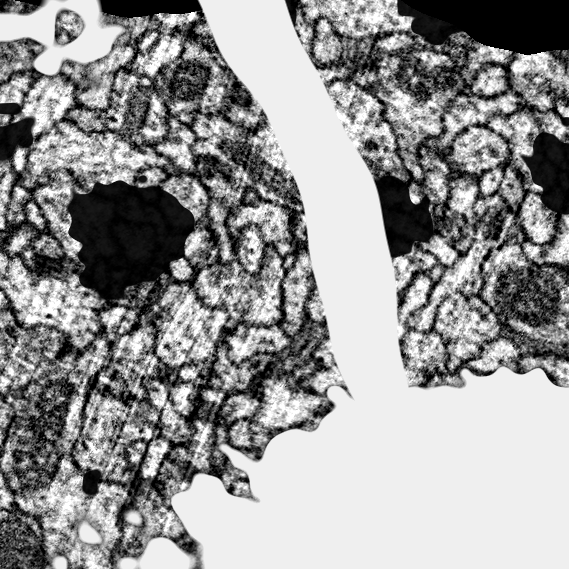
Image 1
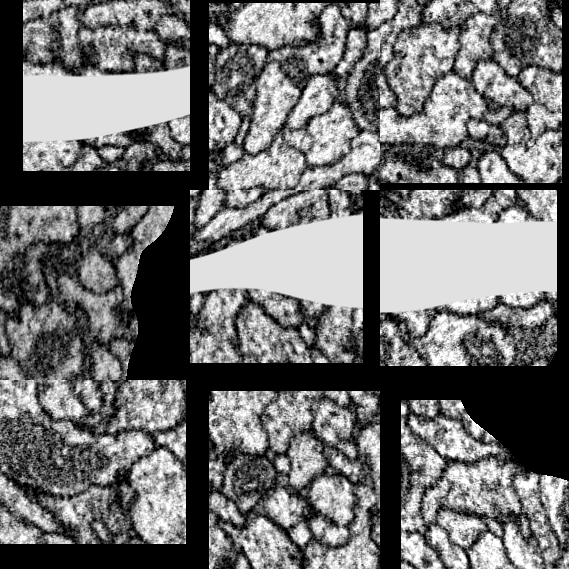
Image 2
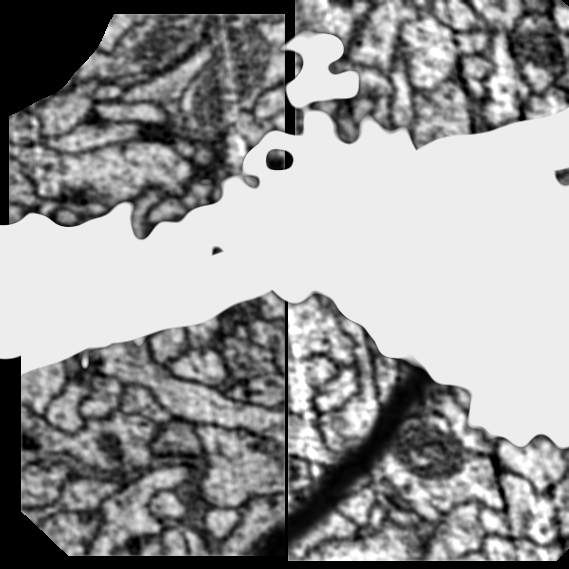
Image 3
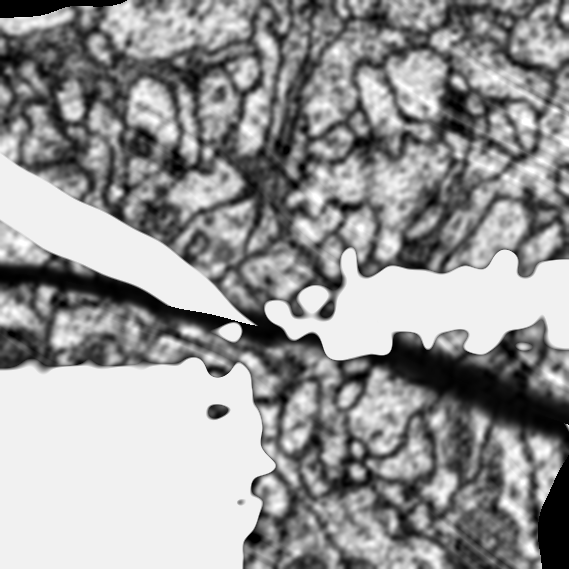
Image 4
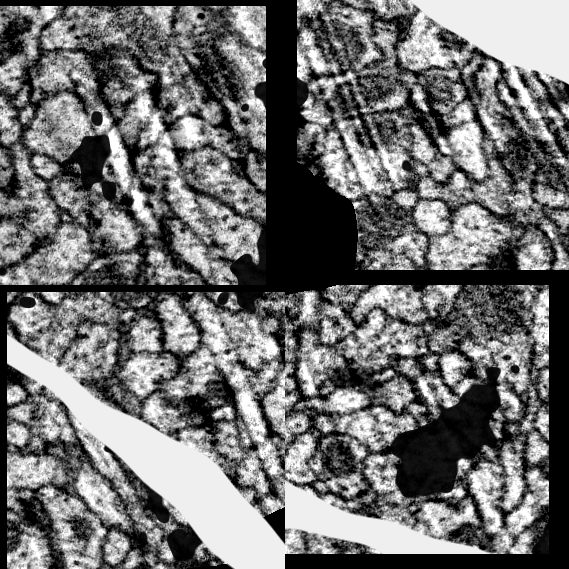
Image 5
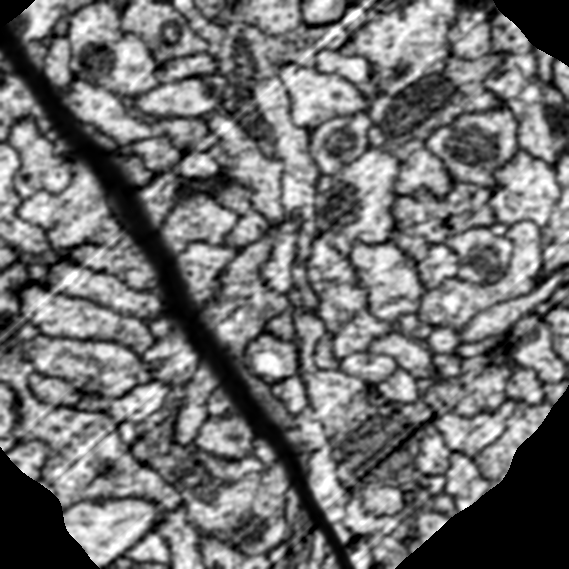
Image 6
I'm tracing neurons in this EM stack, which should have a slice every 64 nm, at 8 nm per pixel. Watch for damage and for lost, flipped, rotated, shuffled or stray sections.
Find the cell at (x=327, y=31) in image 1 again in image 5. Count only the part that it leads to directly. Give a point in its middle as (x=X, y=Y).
(x=114, y=550)

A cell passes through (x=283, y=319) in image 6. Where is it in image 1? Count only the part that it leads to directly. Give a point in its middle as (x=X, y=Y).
(x=240, y=435)

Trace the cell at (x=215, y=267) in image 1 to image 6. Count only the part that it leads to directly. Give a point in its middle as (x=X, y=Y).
(x=197, y=215)

